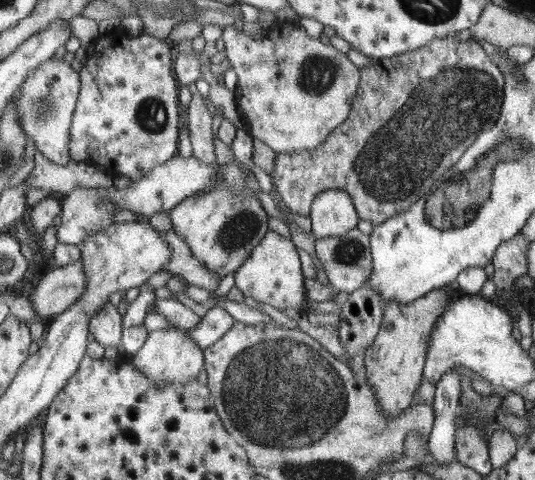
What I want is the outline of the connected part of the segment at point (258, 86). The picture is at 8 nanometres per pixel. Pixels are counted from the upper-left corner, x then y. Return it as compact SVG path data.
M293 21L273 22L263 38L258 40L231 25L222 32L227 59L237 74L235 94L245 116L247 130L251 132L251 137L255 136L257 140L267 144L277 155L318 147L331 131L349 118L361 72L345 53L338 51L333 45L323 44L320 39L309 37Z

